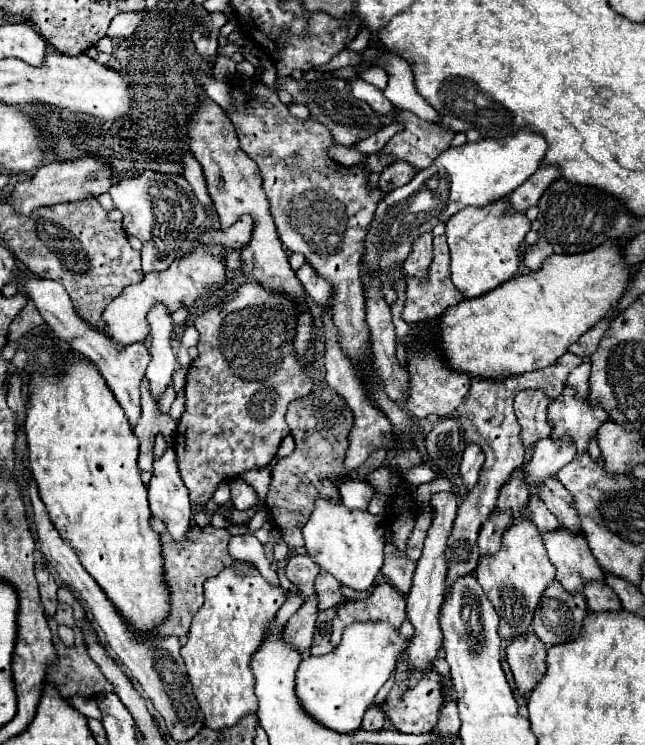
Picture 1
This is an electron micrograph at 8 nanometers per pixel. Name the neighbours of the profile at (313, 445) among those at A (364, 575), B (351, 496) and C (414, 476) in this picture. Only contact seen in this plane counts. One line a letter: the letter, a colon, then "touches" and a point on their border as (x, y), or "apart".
A: touches (311, 514)
B: touches (338, 489)
C: apart

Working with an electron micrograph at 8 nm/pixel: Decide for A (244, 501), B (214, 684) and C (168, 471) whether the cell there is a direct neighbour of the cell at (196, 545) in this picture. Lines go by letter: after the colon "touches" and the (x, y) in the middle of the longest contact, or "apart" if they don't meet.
A: apart
B: touches (202, 593)
C: touches (180, 539)

